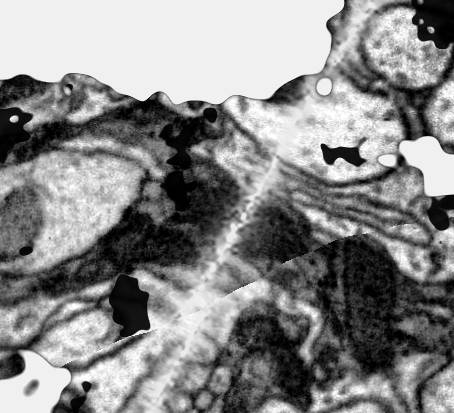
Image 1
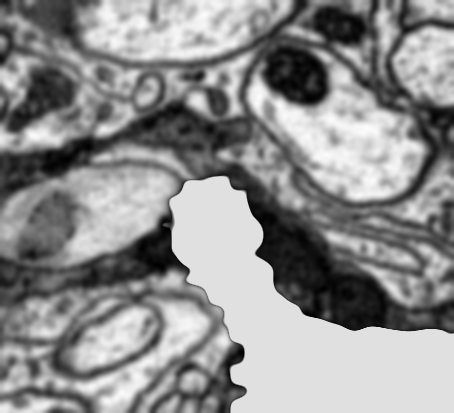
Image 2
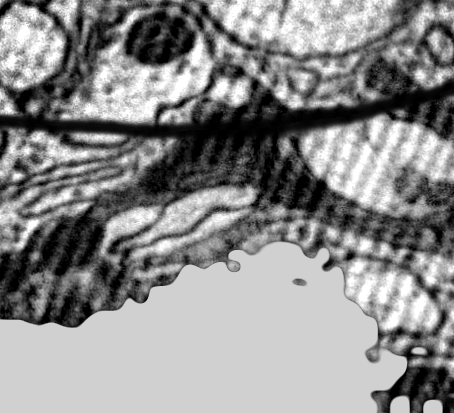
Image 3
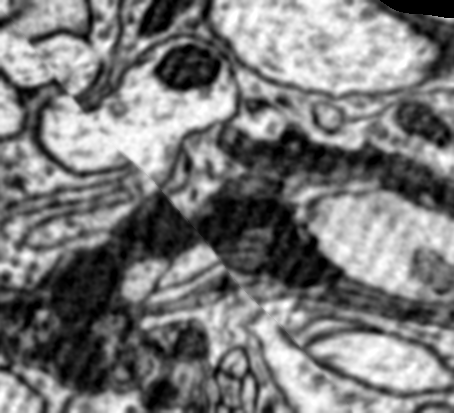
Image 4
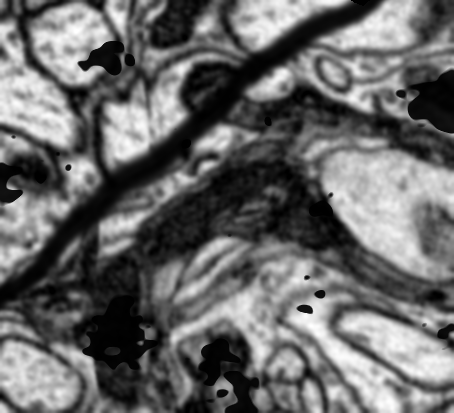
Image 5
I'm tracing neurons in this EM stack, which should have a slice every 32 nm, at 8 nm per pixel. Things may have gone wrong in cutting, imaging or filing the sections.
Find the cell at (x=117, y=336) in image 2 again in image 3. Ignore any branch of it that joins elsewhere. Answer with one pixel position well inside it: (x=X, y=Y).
(x=379, y=295)

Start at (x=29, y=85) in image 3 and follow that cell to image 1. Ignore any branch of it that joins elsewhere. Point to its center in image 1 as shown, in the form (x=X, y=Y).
(x=410, y=49)

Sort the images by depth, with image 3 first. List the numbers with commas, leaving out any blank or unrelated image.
3, 4, 5, 1, 2

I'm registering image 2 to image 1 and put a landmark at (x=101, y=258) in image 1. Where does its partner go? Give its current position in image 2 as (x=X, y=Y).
(x=134, y=258)

